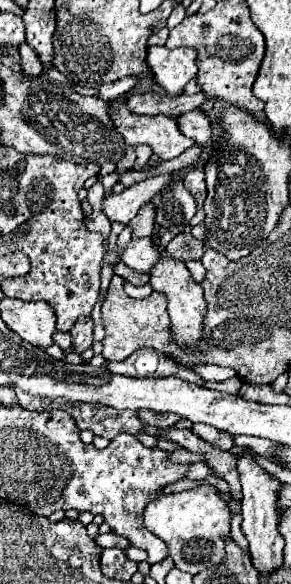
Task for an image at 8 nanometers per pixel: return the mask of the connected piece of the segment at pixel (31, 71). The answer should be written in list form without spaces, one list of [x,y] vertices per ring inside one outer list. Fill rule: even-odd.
[[[28,44],[20,46],[20,66],[22,66],[22,74],[26,74],[30,78],[40,76],[40,72],[42,72],[42,64],[40,64],[36,52]]]

